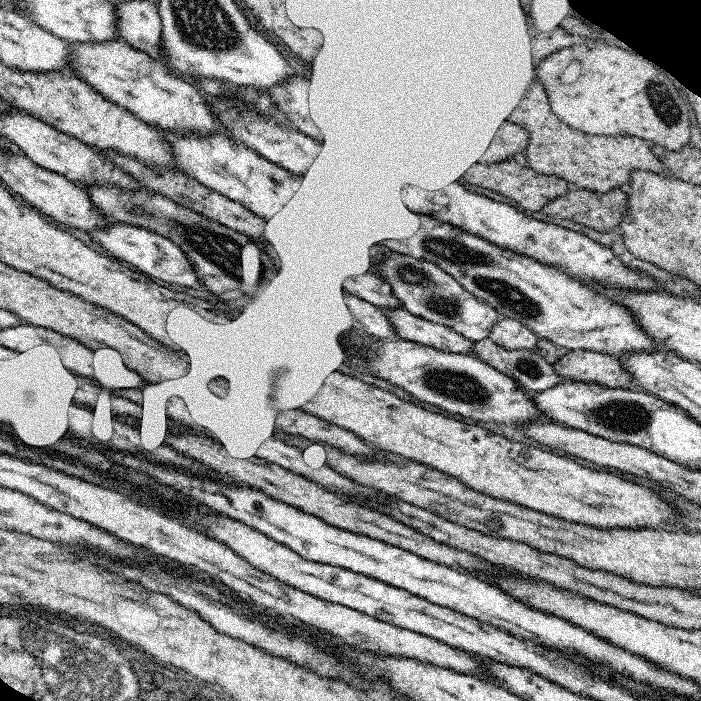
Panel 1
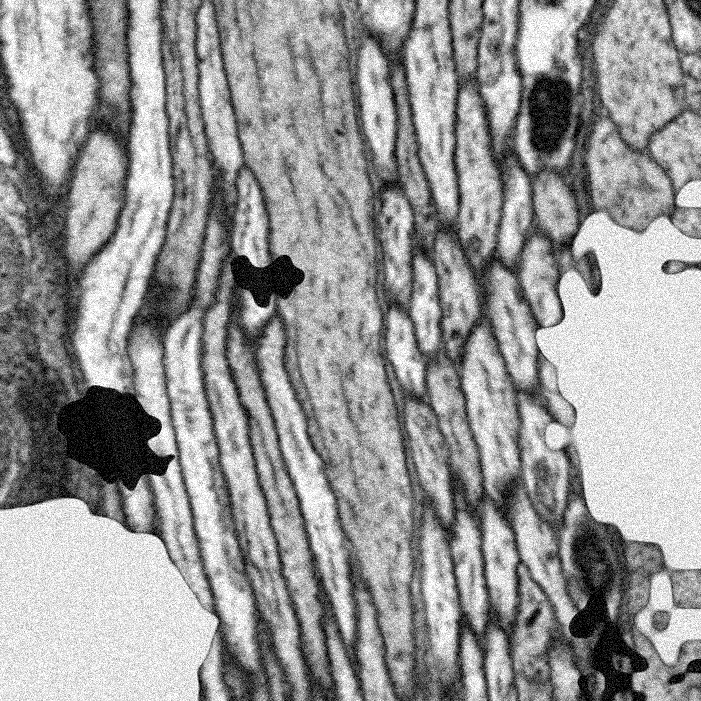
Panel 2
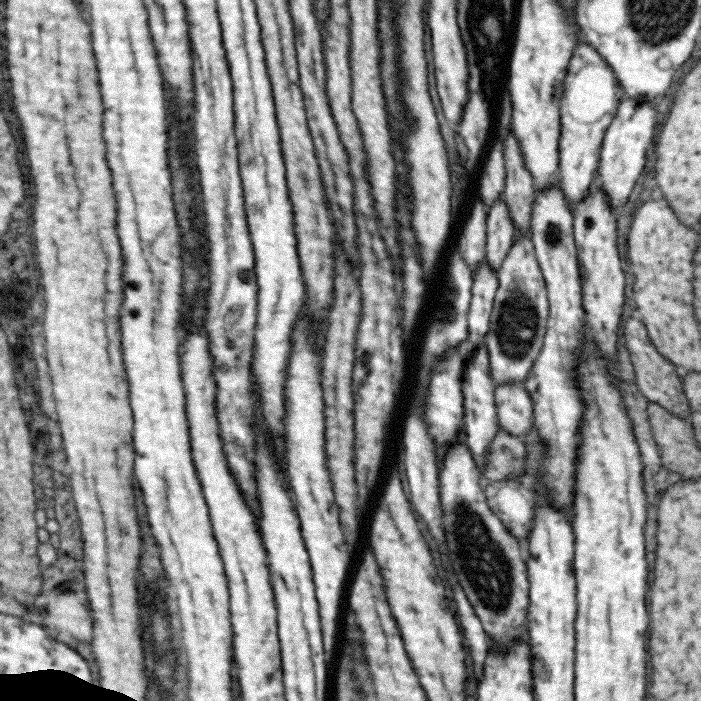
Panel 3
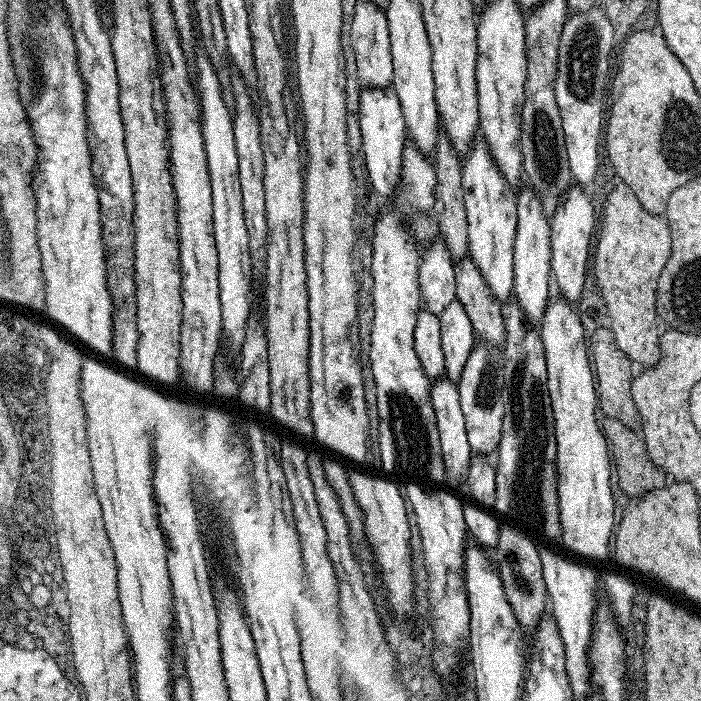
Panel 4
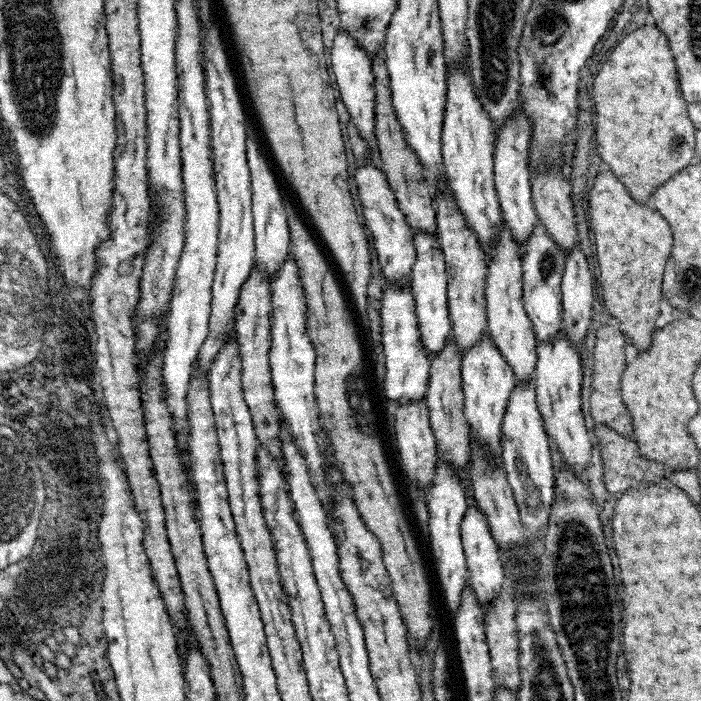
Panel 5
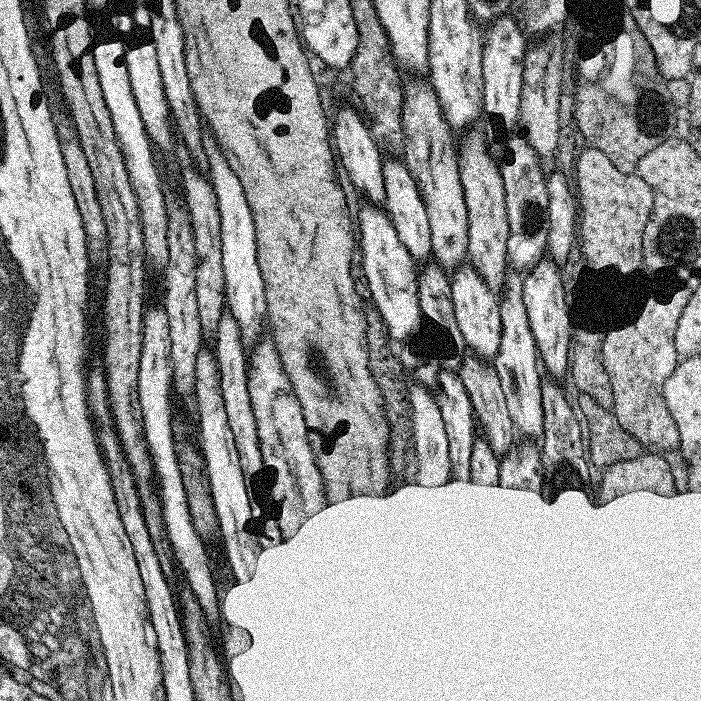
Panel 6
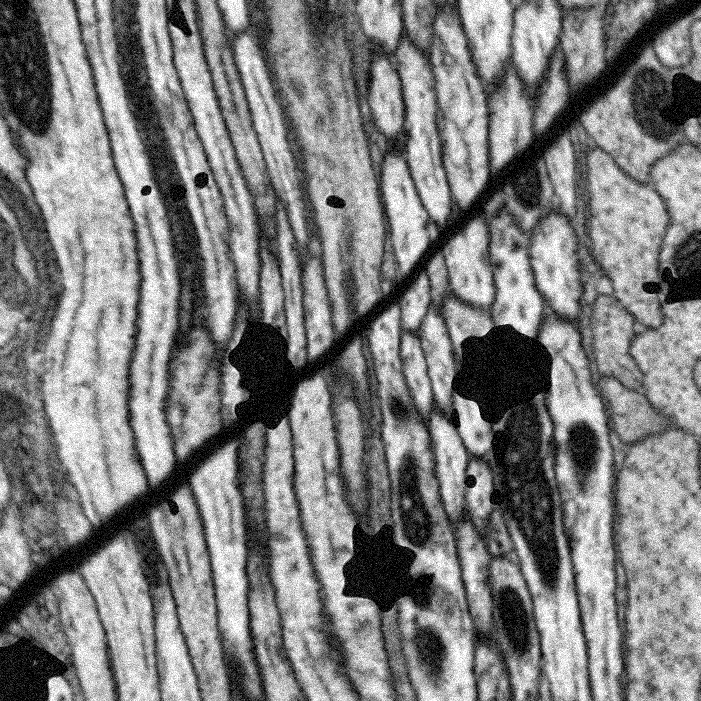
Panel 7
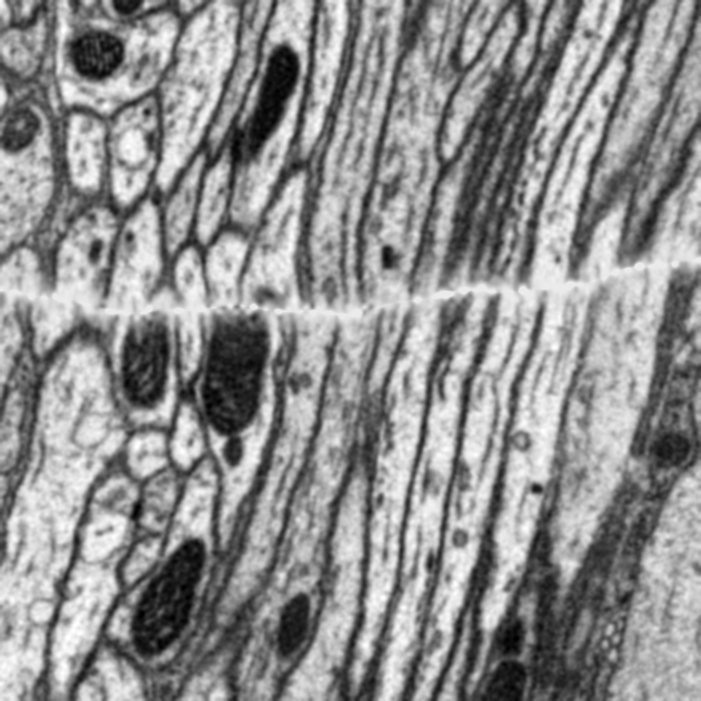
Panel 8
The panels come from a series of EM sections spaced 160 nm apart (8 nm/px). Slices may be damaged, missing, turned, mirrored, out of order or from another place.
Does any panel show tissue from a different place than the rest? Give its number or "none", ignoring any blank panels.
none

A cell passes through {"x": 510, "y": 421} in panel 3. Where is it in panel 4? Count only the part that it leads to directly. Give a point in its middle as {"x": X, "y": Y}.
{"x": 481, "y": 479}

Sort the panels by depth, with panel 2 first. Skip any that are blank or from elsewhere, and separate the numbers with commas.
2, 5, 6, 7, 4, 1, 3, 8

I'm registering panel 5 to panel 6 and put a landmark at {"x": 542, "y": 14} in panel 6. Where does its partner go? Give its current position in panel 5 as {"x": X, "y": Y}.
{"x": 565, "y": 45}

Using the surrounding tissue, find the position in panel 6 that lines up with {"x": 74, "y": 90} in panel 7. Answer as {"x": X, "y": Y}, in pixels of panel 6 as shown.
{"x": 32, "y": 122}

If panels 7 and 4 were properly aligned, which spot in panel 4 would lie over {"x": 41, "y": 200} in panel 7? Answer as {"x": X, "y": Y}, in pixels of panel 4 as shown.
{"x": 24, "y": 184}

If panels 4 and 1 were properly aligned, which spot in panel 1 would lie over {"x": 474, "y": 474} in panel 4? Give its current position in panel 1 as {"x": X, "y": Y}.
{"x": 512, "y": 350}

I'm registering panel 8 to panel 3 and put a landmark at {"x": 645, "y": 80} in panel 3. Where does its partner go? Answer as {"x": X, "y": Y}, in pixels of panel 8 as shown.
{"x": 95, "y": 127}

